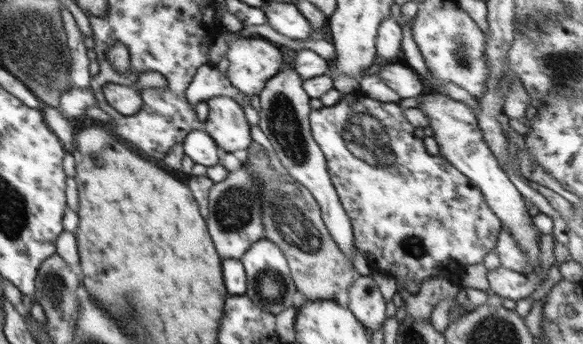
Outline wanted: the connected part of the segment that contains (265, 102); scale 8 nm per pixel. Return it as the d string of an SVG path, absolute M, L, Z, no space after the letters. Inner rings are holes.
M293 64L284 65L285 67L281 68L279 73L270 81L267 81L265 87L261 90L261 111L259 112L260 120L258 125L273 145L273 149L277 153L277 159L287 169L287 173L313 194L319 204L322 220L331 237L347 256L347 259L352 262L354 230L332 184L324 153L313 139L309 119L313 110L309 106L310 98L303 89L303 79L295 72Z

